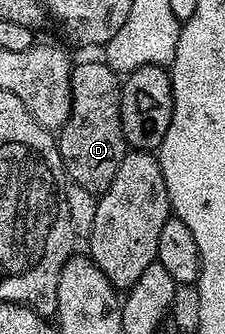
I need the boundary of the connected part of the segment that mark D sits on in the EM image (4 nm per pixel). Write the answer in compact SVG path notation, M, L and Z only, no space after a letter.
M104 61L80 63L71 68L70 89L72 108L68 120L59 128L60 156L65 176L75 186L86 189L94 196L103 195L118 173L126 154L122 117L120 116L120 89L122 79Z

